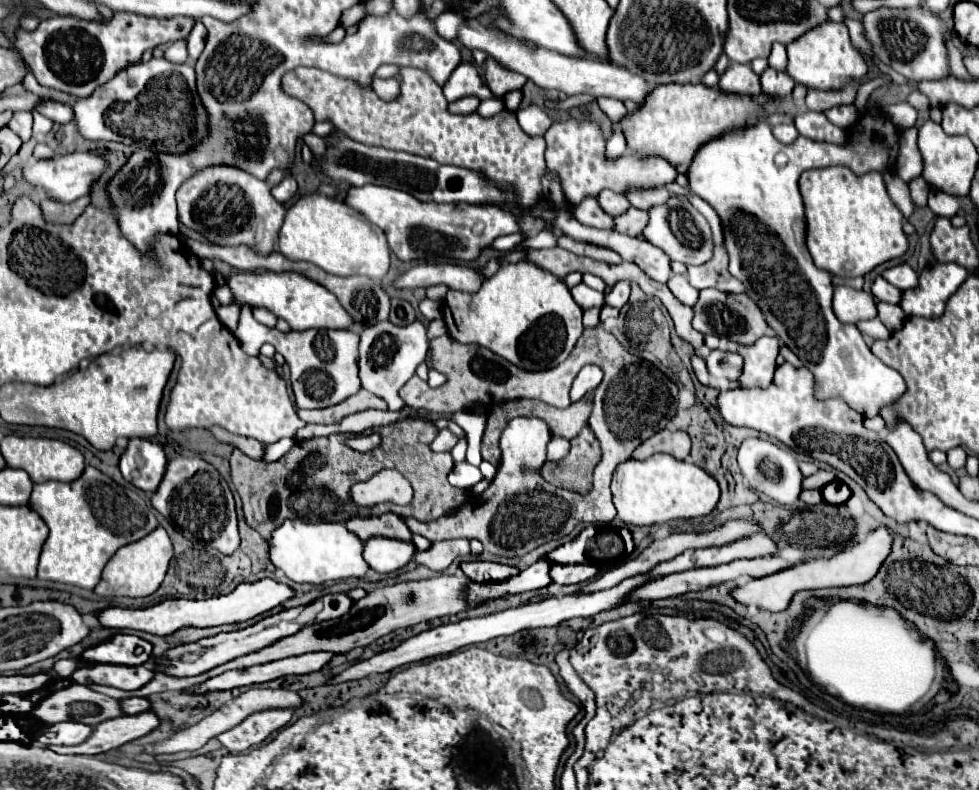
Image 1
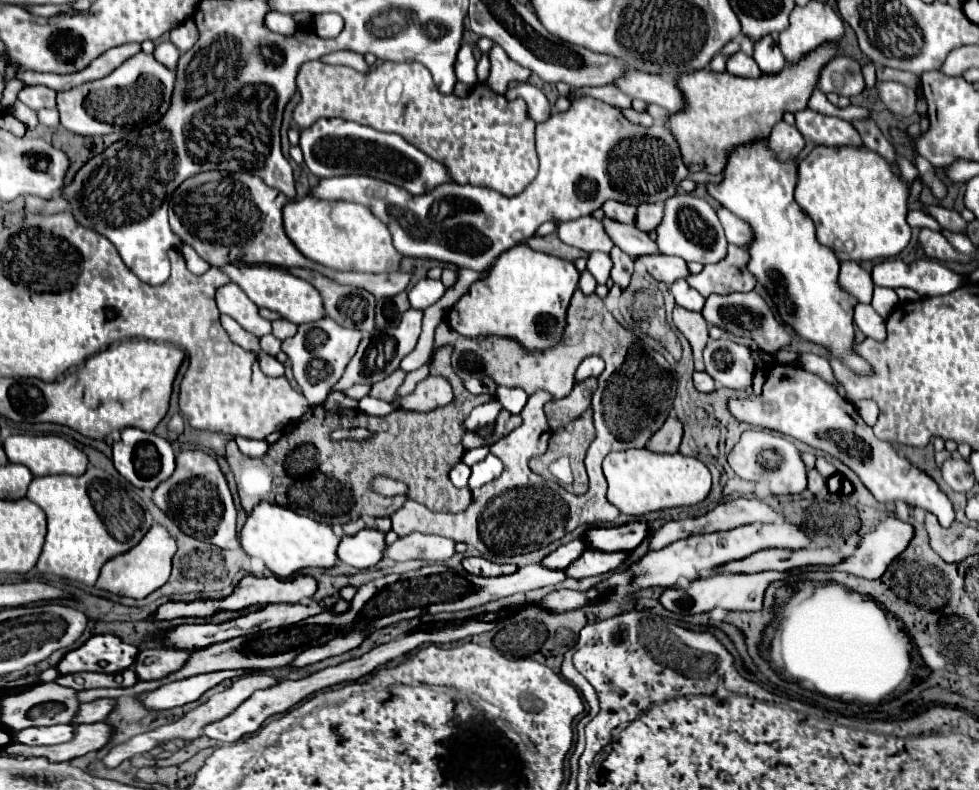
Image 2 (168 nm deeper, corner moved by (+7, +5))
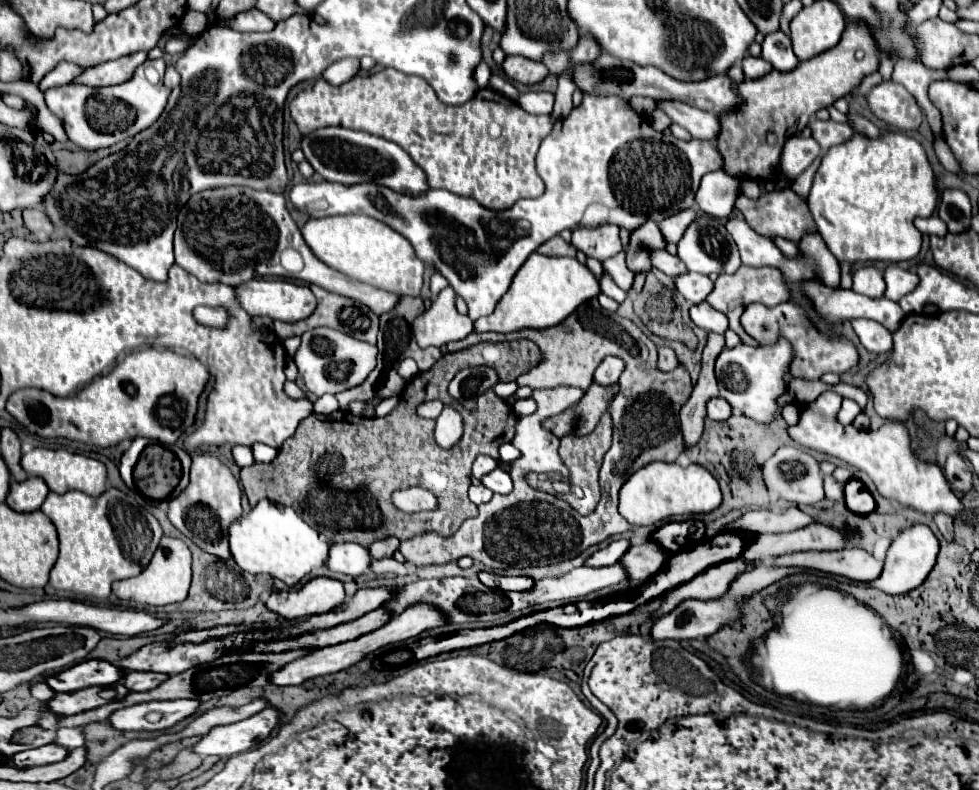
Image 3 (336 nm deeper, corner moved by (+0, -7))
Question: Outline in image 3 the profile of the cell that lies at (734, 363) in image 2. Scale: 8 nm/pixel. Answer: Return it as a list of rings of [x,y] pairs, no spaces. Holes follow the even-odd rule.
[[[777,338],[775,344],[767,346],[745,346],[725,348],[715,362],[715,376],[719,382],[719,394],[725,398],[733,410],[739,410],[747,418],[759,424],[771,424],[779,414],[777,398],[785,394],[785,374],[793,360],[793,346],[787,338]]]

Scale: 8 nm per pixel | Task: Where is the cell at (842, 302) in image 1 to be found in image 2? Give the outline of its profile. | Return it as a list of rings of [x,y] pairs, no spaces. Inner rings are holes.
[[[842,262],[840,276],[838,276],[838,284],[842,286],[844,292],[852,294],[858,302],[870,304],[874,282],[872,282],[870,274],[868,274],[866,270],[860,268],[860,264],[854,264],[854,262]]]

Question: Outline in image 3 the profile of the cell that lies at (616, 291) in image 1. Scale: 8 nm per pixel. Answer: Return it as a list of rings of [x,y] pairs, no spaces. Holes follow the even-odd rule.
[[[649,220],[639,230],[631,232],[631,244],[625,250],[627,252],[627,266],[633,272],[649,272],[651,270],[651,250],[665,248],[665,238],[659,230],[659,226]]]

